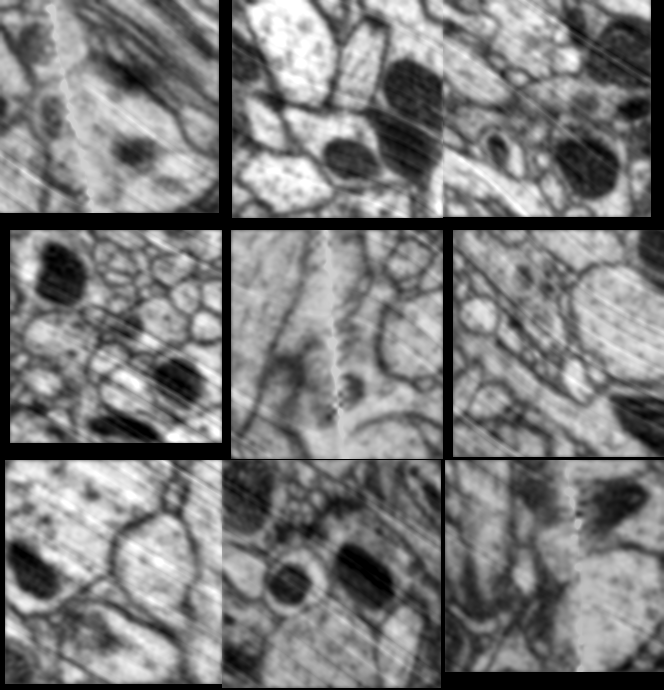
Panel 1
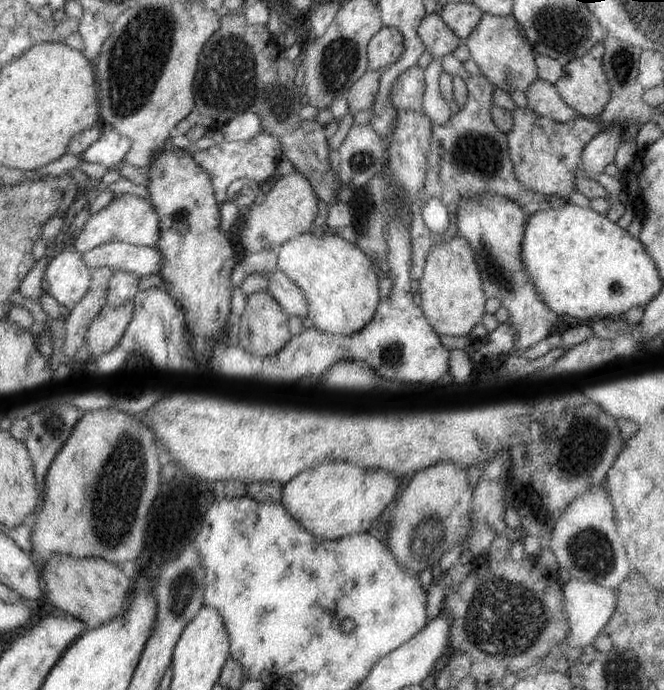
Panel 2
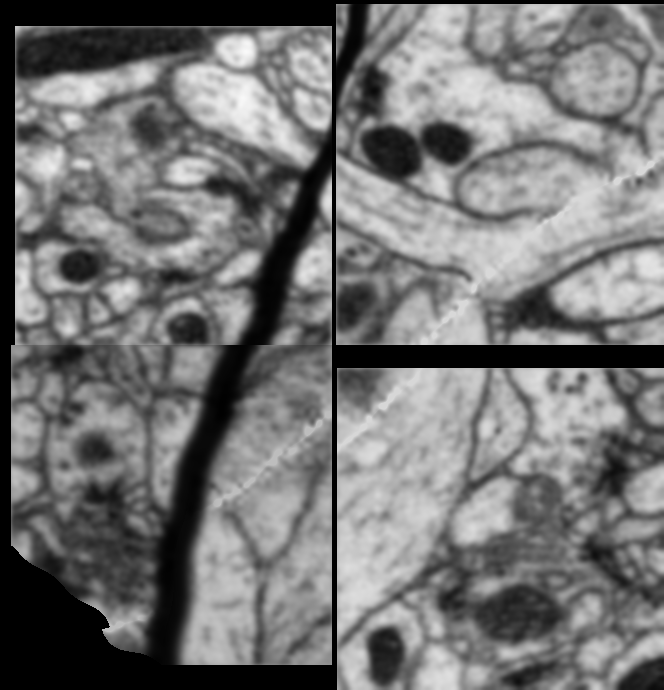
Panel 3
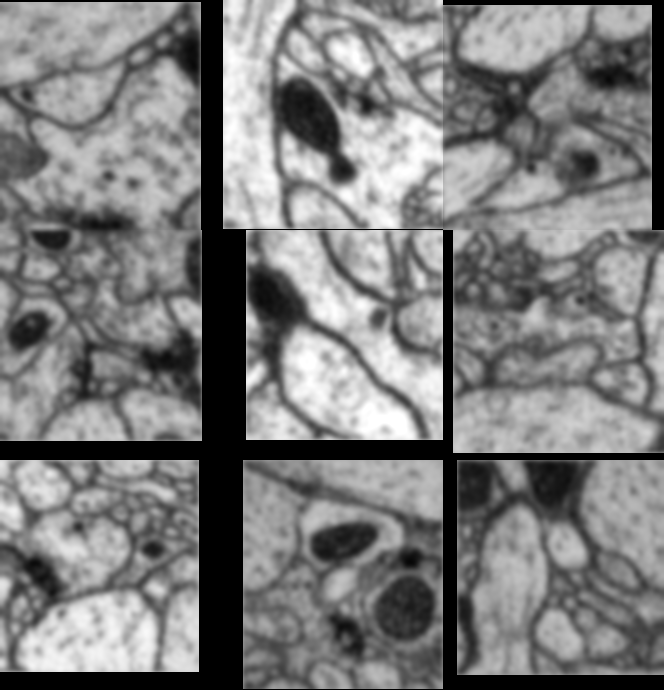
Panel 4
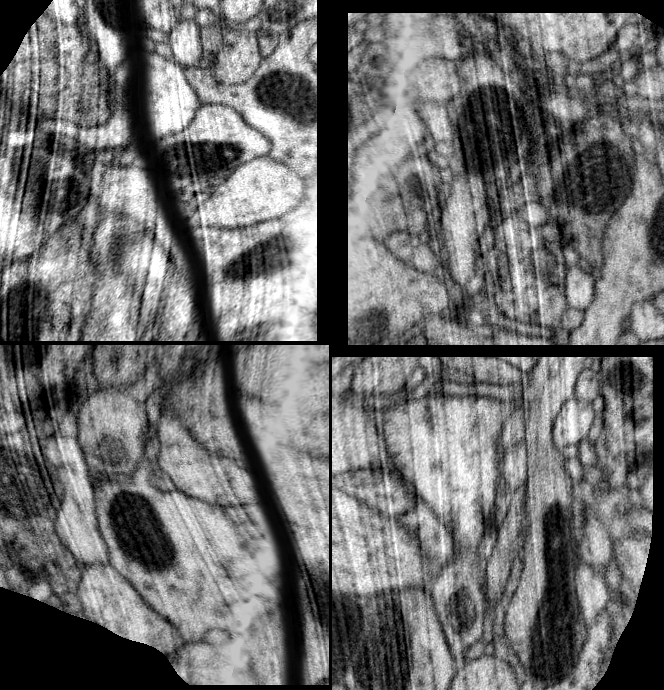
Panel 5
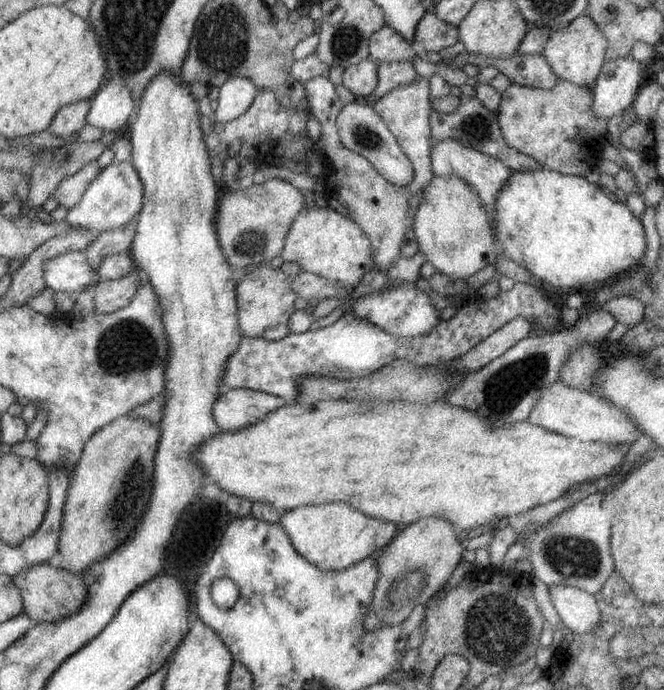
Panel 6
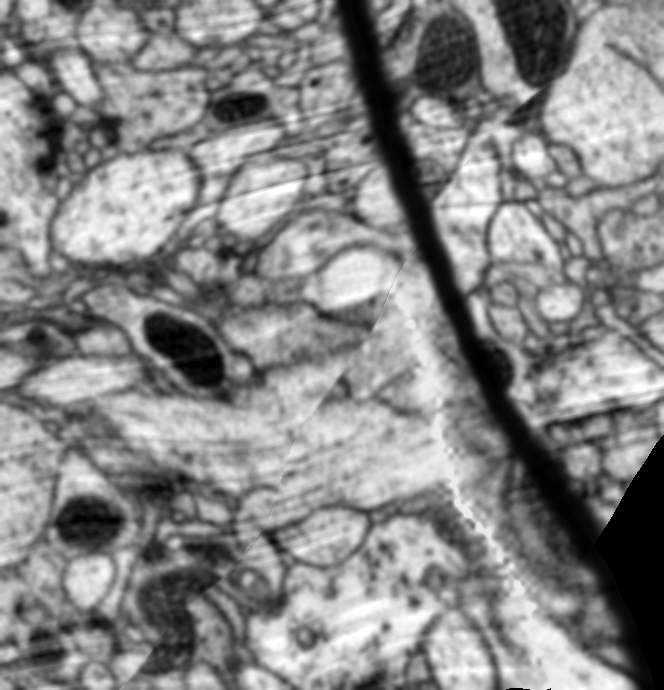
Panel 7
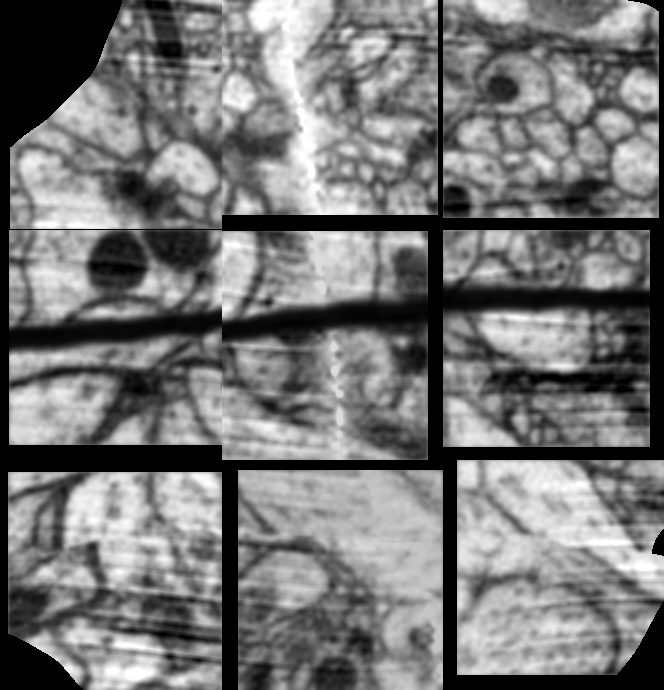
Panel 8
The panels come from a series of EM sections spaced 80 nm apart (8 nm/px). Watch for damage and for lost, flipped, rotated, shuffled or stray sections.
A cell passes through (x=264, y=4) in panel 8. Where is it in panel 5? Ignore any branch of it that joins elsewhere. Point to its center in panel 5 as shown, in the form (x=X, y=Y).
(x=650, y=325)

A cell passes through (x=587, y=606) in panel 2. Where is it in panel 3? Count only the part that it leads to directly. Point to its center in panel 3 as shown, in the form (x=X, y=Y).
(x=436, y=677)

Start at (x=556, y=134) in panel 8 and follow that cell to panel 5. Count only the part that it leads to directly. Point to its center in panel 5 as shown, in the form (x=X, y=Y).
(x=438, y=83)

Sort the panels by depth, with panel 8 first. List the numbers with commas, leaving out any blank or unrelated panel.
8, 3, 4, 6, 7, 2, 1, 5

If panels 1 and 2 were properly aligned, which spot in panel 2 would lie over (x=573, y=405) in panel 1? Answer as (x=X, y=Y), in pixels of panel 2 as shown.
(x=132, y=152)

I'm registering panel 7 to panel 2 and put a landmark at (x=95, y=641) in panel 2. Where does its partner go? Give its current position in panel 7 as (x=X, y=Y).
(x=605, y=675)

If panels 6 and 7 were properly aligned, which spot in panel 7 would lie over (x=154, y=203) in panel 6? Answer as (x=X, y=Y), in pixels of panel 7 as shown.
(x=477, y=229)

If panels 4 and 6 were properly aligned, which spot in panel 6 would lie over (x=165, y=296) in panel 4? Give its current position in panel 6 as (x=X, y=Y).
(x=258, y=80)

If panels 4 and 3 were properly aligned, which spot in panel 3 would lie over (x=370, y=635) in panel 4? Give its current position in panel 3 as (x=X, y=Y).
(x=542, y=659)

